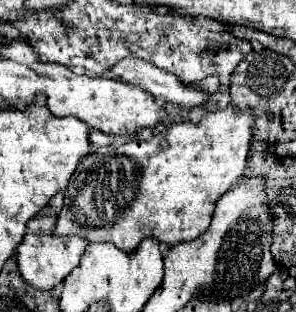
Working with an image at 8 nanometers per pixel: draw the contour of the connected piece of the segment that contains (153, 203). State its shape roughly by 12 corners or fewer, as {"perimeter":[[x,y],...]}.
{"perimeter":[[252,110],[86,156],[54,234],[198,238],[244,174]]}

